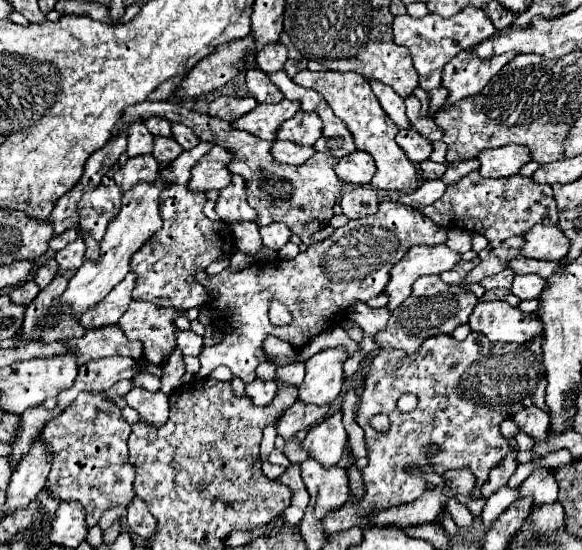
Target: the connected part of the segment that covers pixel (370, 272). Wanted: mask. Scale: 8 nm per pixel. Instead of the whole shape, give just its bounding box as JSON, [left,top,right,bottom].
[196,201,448,383]

